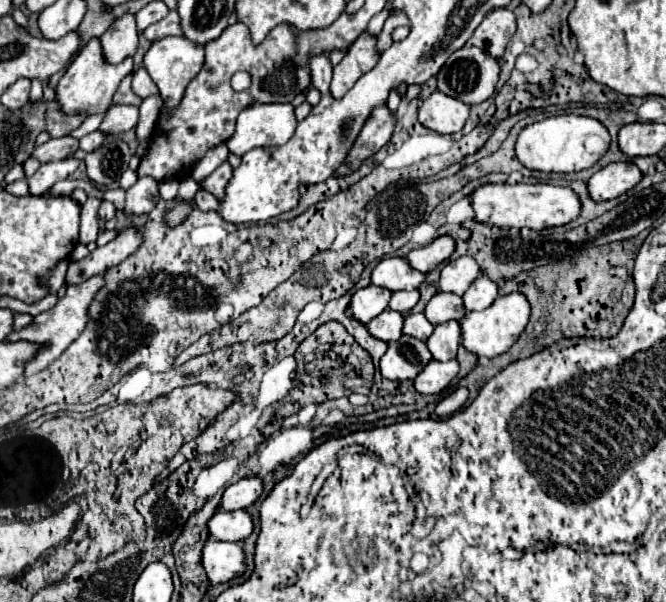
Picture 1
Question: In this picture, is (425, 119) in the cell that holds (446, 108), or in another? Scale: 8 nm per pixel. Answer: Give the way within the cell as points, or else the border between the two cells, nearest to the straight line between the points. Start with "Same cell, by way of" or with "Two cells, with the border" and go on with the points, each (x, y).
Same cell, by way of (432, 109)

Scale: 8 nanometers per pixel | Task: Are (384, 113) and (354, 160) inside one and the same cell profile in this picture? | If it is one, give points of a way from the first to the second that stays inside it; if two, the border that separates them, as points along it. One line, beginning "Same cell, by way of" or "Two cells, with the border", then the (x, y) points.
Same cell, by way of (365, 136)

